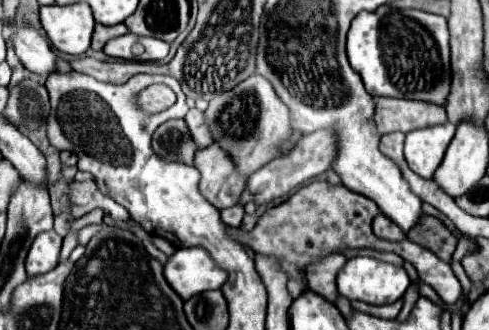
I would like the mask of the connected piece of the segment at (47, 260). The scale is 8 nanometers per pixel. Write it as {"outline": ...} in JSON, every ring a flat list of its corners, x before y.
{"outline":[[55,231,39,233,29,249,29,255,25,259,27,275,41,275,59,263,59,251,61,251,61,237]]}

